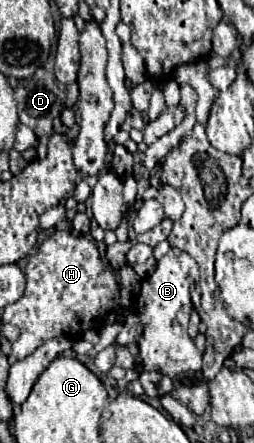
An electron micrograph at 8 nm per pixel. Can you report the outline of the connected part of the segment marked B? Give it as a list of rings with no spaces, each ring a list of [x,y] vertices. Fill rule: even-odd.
[[[170,248],[164,258],[158,260],[154,272],[142,282],[142,336],[138,338],[140,364],[134,364],[138,372],[160,370],[162,374],[174,378],[180,372],[196,372],[202,368],[202,354],[188,336],[188,320],[192,310],[190,284],[198,278],[198,264],[186,252]]]

